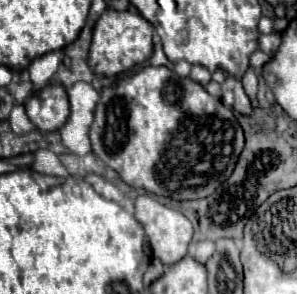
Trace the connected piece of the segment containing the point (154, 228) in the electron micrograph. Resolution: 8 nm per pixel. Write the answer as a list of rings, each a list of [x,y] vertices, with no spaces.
[[[142,194],[136,198],[136,218],[144,226],[152,254],[162,264],[170,266],[186,256],[192,240],[192,224],[182,212]]]

